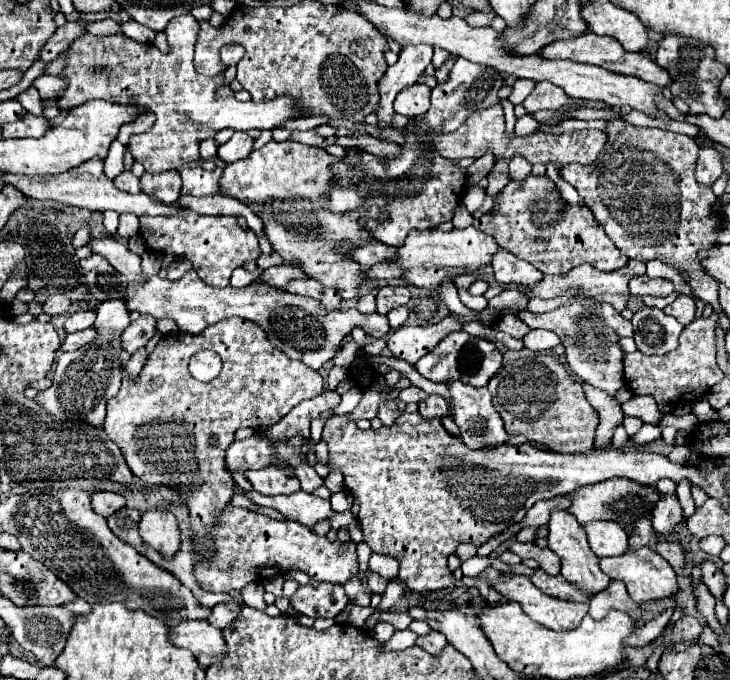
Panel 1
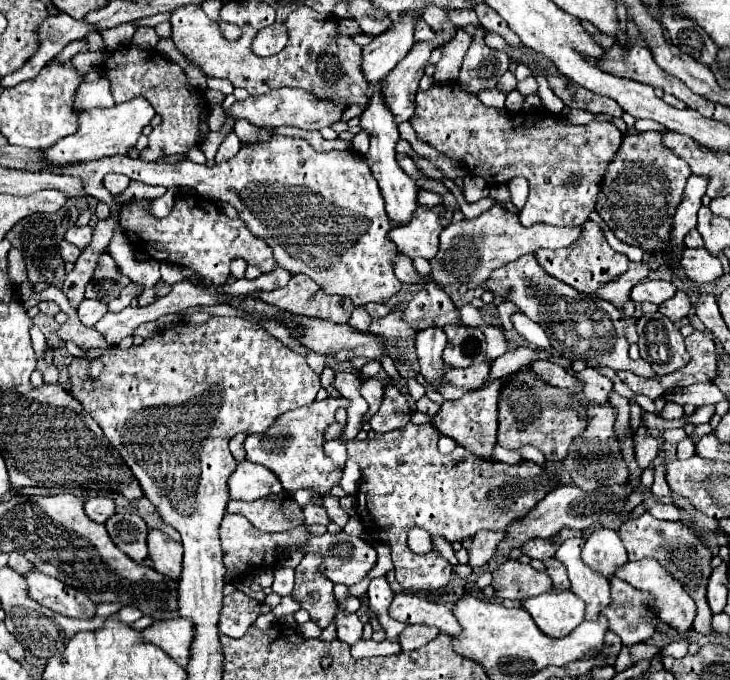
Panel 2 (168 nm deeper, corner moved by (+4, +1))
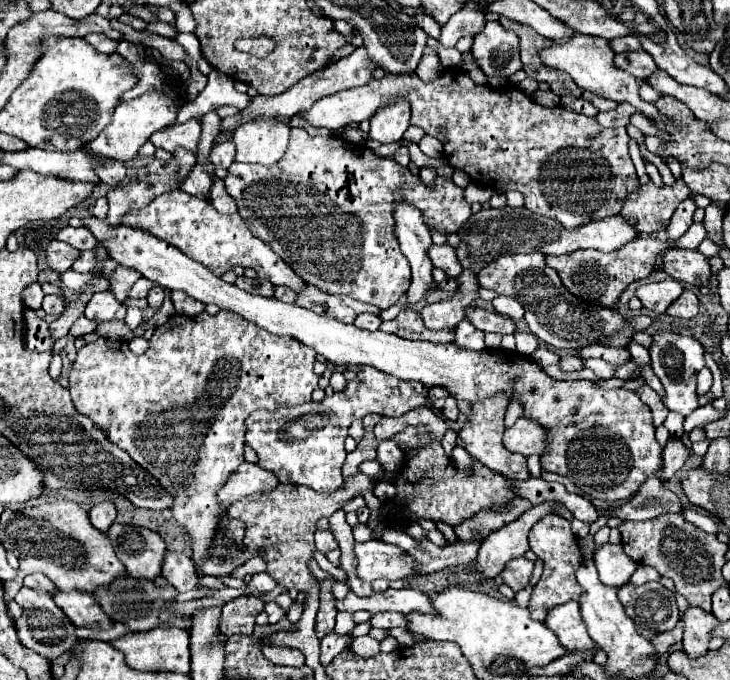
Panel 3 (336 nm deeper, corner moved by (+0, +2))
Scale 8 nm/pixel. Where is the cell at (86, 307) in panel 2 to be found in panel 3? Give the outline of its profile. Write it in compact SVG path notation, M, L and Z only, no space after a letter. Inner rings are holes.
M109 291L95 293L91 297L91 301L87 303L85 317L93 319L93 321L107 321L107 319L115 317L115 313L117 313L119 307L121 307L121 303Z

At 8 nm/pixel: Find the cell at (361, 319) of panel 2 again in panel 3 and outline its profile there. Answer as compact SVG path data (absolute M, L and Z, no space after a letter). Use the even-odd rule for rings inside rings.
M363 313L363 315L359 315L359 317L355 319L355 325L357 325L357 327L363 327L363 329L367 329L367 331L375 331L375 329L379 329L381 319L379 319L379 315Z

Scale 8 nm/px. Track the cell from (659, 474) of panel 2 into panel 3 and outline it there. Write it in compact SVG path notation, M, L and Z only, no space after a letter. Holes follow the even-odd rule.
M669 439L663 449L663 467L661 467L661 479L669 481L685 463L689 457L689 449L681 441Z

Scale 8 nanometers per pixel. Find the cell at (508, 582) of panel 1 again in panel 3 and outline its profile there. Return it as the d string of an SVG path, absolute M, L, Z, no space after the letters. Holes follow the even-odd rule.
M569 601L547 611L545 625L557 635L559 643L569 651L591 649L595 643L587 633L587 625L579 615L579 603Z

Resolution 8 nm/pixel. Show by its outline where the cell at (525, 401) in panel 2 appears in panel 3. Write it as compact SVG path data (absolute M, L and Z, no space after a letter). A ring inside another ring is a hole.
M521 415L503 435L503 445L521 455L543 455L547 449L547 429L537 421Z

